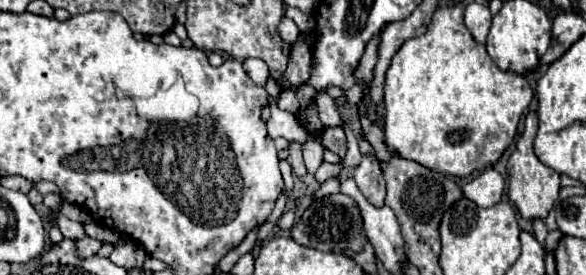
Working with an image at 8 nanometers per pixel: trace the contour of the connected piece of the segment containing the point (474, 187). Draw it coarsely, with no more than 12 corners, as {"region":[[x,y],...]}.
{"region":[[495,169],[463,185],[463,195],[479,207],[503,197],[503,177]]}

